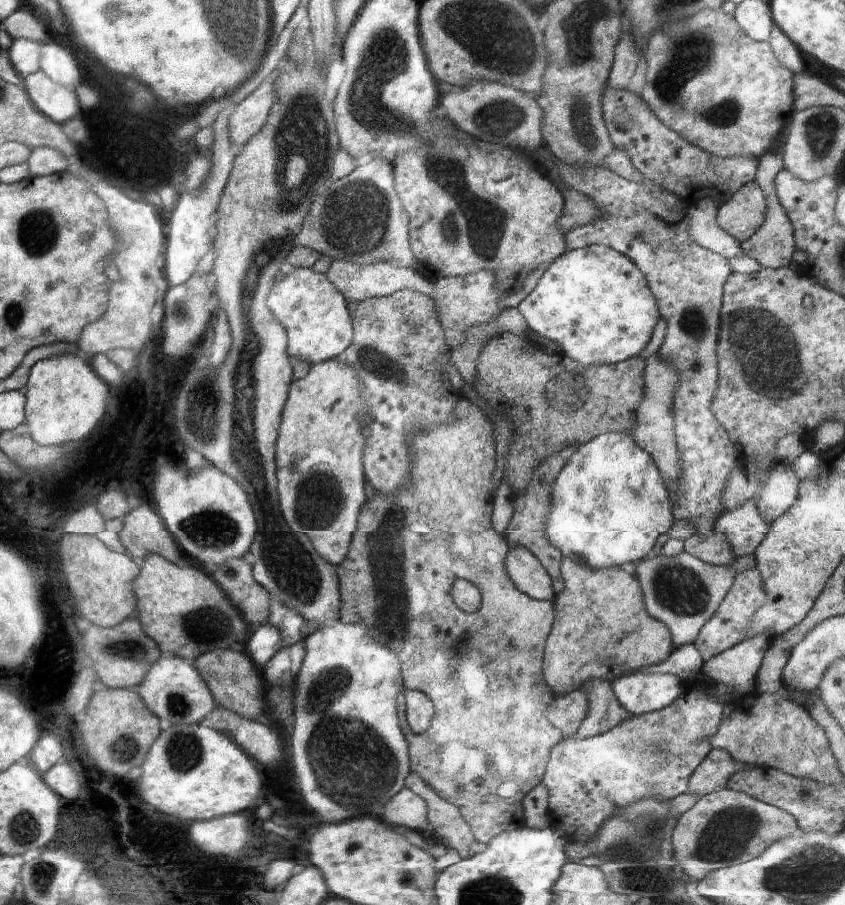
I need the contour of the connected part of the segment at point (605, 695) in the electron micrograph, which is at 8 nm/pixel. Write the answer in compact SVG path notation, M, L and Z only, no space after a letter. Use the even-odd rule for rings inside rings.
M596 678L586 682L579 690L588 700L588 716L576 732L578 739L604 734L632 718L631 713L618 702L611 681Z

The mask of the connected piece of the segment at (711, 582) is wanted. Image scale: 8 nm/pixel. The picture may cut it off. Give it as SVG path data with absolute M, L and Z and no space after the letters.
M682 550L678 556L656 556L642 560L636 566L636 580L644 599L647 613L656 620L666 623L672 634L674 649L688 646L696 640L702 627L717 610L726 593L732 588L736 574L756 567L754 555L735 558L729 567L704 562L690 552Z

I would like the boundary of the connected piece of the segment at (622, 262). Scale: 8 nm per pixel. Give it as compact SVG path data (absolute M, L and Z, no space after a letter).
M590 245L560 256L517 309L532 333L559 344L572 360L595 367L638 356L660 318L644 274L627 256L606 245Z

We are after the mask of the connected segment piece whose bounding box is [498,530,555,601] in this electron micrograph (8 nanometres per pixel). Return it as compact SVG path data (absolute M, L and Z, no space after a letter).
M498 530L498 534L508 544L508 556L506 556L506 572L514 586L530 598L540 601L550 600L555 596L552 579L548 571L540 564L540 561L523 546L510 546L504 530Z

